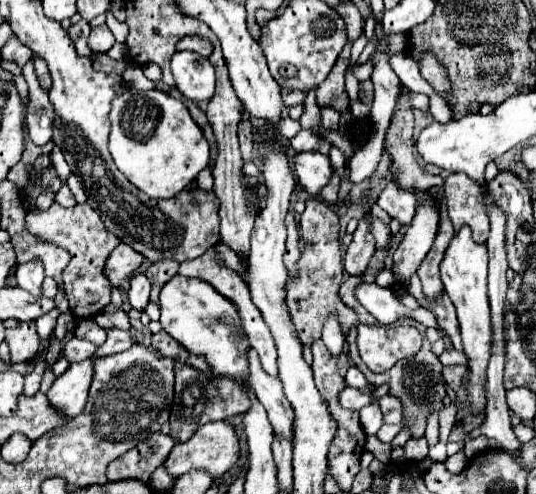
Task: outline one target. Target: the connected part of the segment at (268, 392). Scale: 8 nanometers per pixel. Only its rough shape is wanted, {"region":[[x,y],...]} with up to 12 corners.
{"region":[[250,349],[250,387],[274,433],[292,441],[292,405]]}

